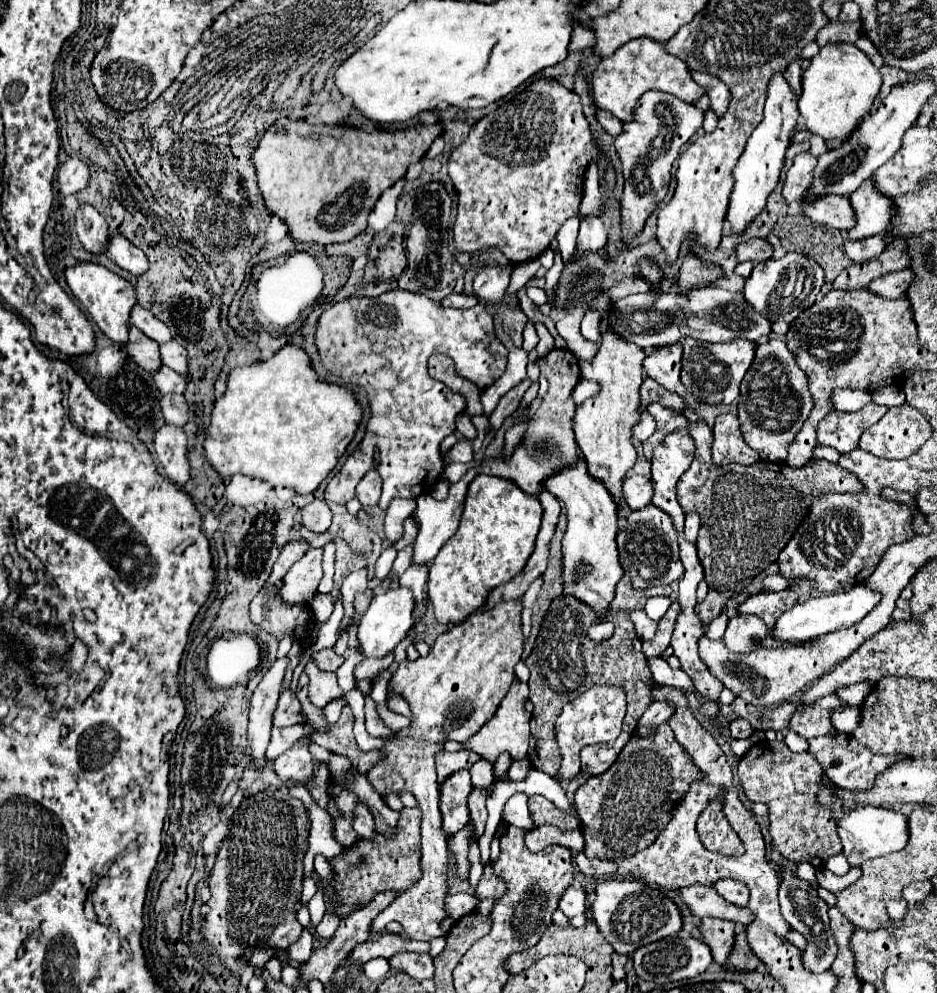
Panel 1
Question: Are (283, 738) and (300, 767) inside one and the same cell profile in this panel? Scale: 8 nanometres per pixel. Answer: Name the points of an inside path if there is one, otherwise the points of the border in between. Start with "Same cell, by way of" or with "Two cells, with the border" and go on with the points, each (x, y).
Two cells, with the border (271, 763), (277, 757), (279, 757), (279, 755), (282, 755), (287, 749), (290, 749), (300, 738), (303, 738), (304, 736), (307, 737)

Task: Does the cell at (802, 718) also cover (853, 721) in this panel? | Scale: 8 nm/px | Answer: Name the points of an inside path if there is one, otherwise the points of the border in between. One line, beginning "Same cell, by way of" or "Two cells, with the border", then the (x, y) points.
Two cells, with the border (835, 730), (834, 720), (832, 720), (834, 712), (838, 712), (838, 710), (845, 710), (849, 706)

